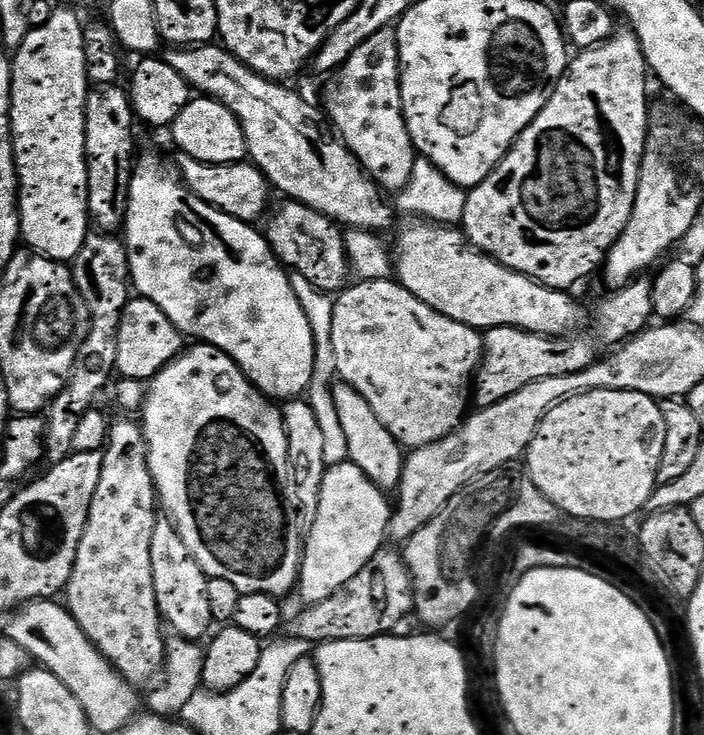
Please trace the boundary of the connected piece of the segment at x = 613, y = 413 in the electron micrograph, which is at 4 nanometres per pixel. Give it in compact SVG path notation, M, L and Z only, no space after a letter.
M594 390L593 392L571 396L569 400L561 400L544 415L534 438L530 442L526 453L528 476L534 482L534 486L538 486L538 490L542 490L545 498L561 513L569 512L567 514L569 517L597 522L620 522L616 520L624 520L627 516L634 515L639 508L643 509L647 505L652 496L652 491L656 489L657 485L656 475L662 462L662 446L666 446L666 418L662 418L660 406L661 401L657 397L647 396L641 392L631 392L630 390Z

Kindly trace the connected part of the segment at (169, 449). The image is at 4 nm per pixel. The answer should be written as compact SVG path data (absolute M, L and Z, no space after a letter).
M196 342L181 352L176 359L170 361L147 385L147 396L142 407L142 427L148 447L150 474L152 481L156 483L159 503L162 505L163 511L165 508L169 512L165 513L175 524L182 542L186 542L190 554L194 554L198 566L202 566L205 574L209 578L226 578L226 582L234 582L234 586L238 586L238 590L242 594L261 592L267 596L284 598L284 595L291 588L293 591L300 579L302 529L295 516L291 516L286 510L286 502L284 501L284 487L288 477L288 447L286 446L286 426L284 425L283 411L249 382L243 370L225 352L209 344Z

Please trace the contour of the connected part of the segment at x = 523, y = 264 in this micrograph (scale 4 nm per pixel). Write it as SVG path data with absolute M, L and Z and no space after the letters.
M631 30L619 32L609 36L603 44L597 44L595 48L577 51L569 59L568 69L564 71L563 78L556 83L556 88L550 94L546 106L542 106L542 110L534 118L534 122L530 122L530 126L526 126L524 133L512 143L511 150L502 157L499 166L478 187L471 189L466 198L462 231L468 237L468 242L488 256L495 258L502 266L526 274L531 280L536 280L540 284L546 285L547 288L575 289L574 286L579 280L586 279L595 268L597 271L603 265L608 251L612 249L612 243L622 234L636 205L640 167L644 157L644 148L648 145L650 131L650 119L648 120L650 69L644 61L644 51L638 42L636 33Z

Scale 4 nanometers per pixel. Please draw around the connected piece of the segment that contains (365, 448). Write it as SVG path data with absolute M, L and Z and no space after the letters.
M336 382L336 385L331 385L330 390L334 394L334 406L338 410L342 431L346 434L348 460L354 466L358 466L384 493L395 493L402 478L405 449L401 448L394 434L386 430L384 423L378 419L378 414L374 414L370 402L366 402L366 398L358 394L353 384Z

